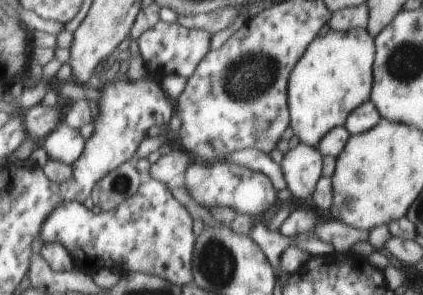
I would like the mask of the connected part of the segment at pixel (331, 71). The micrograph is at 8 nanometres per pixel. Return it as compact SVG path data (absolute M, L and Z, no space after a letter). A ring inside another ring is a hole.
M351 28L346 32L328 30L310 44L307 54L302 55L303 62L299 62L295 74L291 74L291 130L299 143L316 148L329 130L345 126L349 115L369 99L375 48L373 38L363 28Z

